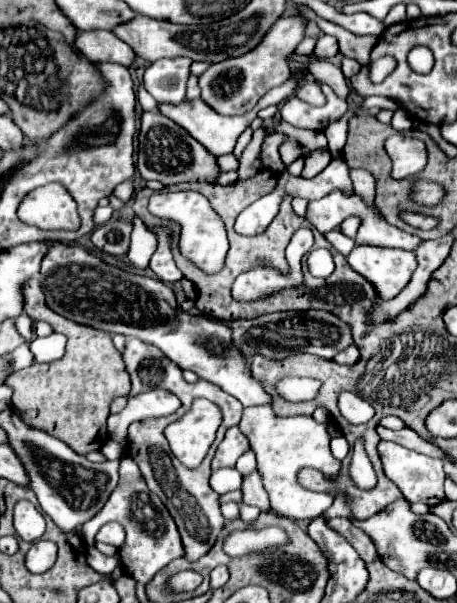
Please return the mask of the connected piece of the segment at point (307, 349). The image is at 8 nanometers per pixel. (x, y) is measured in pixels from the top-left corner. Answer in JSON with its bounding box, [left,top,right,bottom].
[232,309,360,365]

